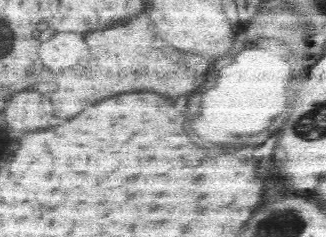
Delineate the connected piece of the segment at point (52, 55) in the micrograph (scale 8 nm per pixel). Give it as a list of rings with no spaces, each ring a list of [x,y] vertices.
[[[62,32],[58,36],[50,36],[50,40],[42,38],[42,48],[40,48],[40,59],[44,62],[50,72],[56,74],[64,68],[70,68],[70,66],[60,66],[60,64],[66,64],[66,58],[80,58],[84,56],[86,52],[89,54],[89,49],[85,43],[85,37],[83,34],[68,34],[68,32]]]

